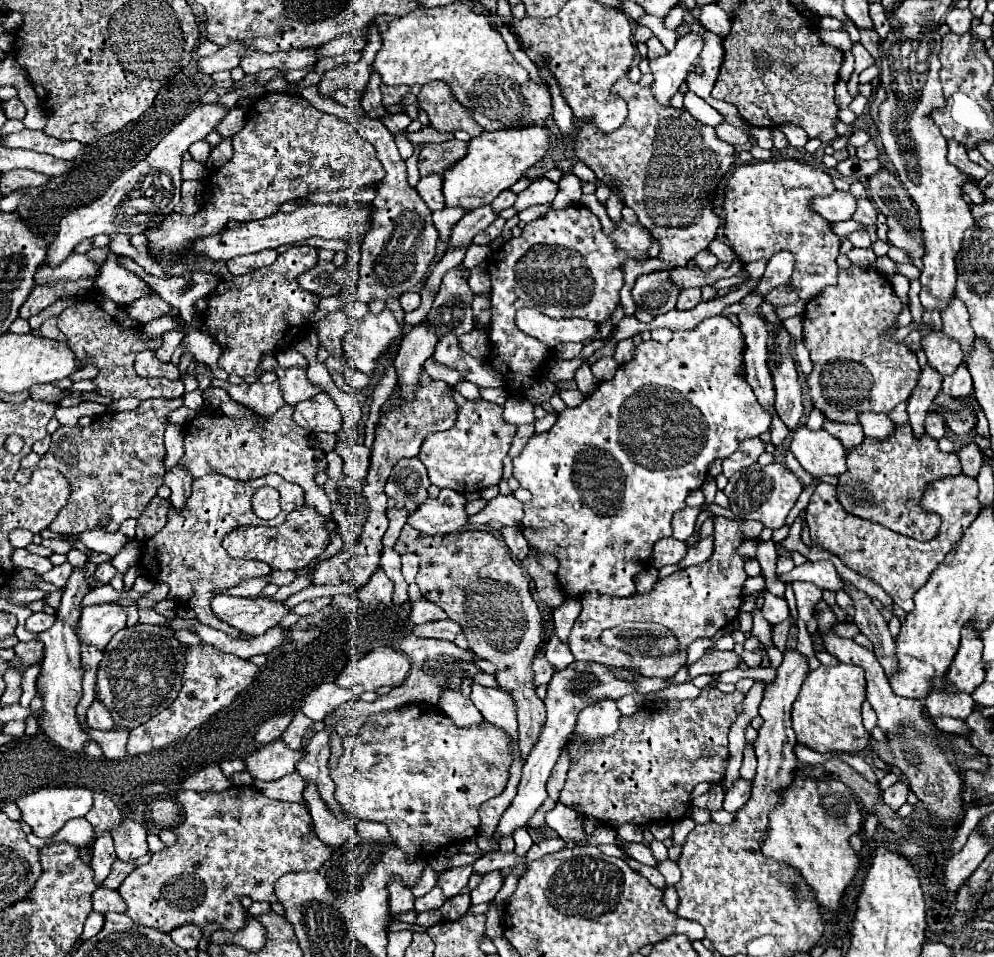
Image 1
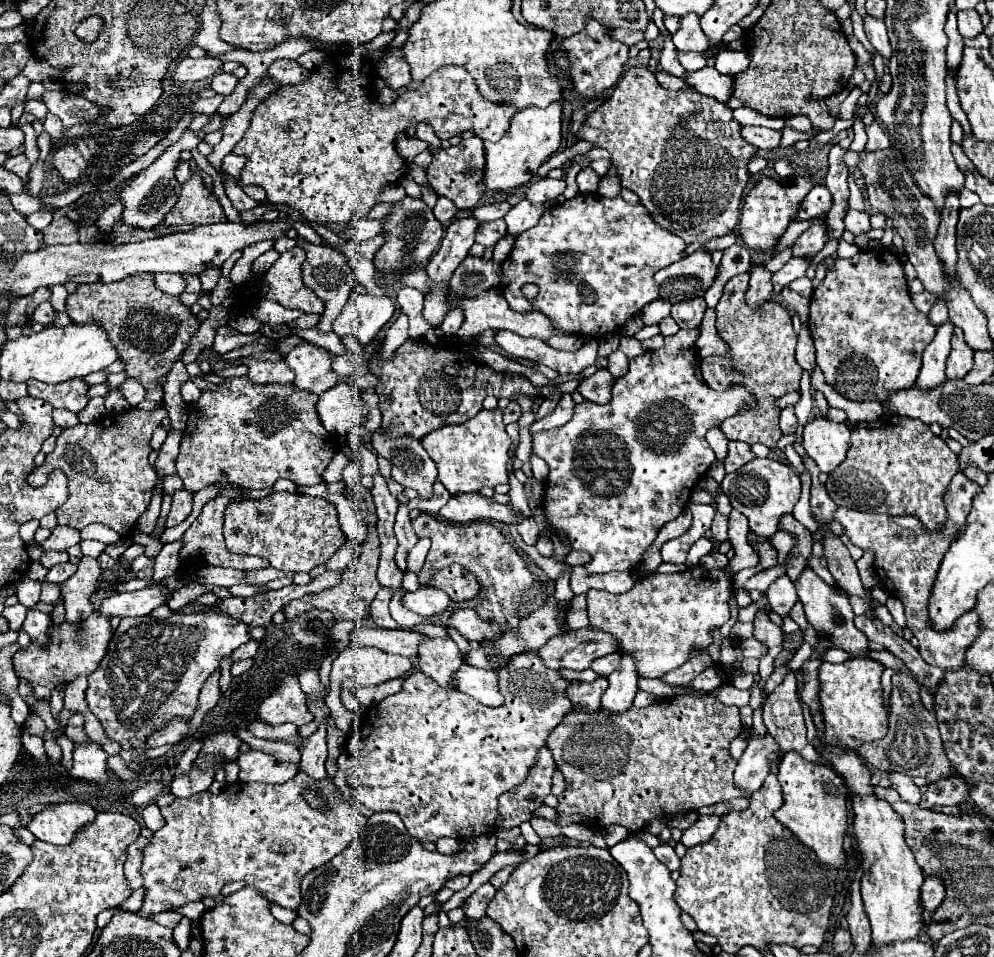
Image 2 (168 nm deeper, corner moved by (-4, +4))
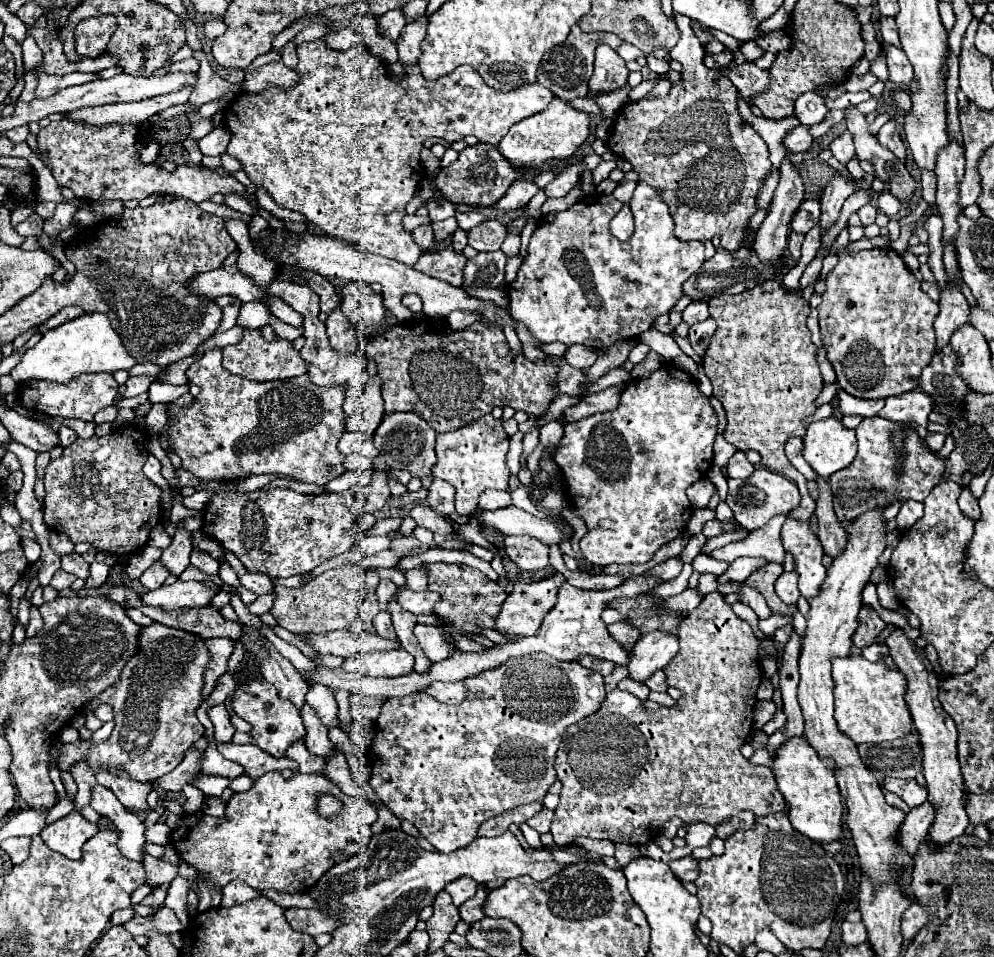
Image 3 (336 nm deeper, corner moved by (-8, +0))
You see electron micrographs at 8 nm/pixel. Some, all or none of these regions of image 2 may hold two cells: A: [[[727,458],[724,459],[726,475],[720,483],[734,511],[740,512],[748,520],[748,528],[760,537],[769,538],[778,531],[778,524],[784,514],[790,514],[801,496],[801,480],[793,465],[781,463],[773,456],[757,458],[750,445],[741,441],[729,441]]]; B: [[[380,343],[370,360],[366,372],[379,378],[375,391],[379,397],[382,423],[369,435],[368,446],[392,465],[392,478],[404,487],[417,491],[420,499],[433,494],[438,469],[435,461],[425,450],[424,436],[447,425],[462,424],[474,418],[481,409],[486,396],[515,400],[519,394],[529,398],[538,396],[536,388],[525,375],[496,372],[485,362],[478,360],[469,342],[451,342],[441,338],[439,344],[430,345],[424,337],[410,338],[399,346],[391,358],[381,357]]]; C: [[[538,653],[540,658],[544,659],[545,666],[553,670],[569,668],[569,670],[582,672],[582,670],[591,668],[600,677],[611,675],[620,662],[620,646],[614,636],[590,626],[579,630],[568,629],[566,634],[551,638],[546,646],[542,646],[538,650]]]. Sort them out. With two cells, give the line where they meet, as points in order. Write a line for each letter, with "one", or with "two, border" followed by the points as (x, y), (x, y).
A: two, border (756, 457), (734, 471), (726, 473)
B: two, border (380, 428), (392, 436), (406, 433), (421, 439)
C: two, border (619, 653), (614, 651), (602, 654), (589, 665), (590, 667)

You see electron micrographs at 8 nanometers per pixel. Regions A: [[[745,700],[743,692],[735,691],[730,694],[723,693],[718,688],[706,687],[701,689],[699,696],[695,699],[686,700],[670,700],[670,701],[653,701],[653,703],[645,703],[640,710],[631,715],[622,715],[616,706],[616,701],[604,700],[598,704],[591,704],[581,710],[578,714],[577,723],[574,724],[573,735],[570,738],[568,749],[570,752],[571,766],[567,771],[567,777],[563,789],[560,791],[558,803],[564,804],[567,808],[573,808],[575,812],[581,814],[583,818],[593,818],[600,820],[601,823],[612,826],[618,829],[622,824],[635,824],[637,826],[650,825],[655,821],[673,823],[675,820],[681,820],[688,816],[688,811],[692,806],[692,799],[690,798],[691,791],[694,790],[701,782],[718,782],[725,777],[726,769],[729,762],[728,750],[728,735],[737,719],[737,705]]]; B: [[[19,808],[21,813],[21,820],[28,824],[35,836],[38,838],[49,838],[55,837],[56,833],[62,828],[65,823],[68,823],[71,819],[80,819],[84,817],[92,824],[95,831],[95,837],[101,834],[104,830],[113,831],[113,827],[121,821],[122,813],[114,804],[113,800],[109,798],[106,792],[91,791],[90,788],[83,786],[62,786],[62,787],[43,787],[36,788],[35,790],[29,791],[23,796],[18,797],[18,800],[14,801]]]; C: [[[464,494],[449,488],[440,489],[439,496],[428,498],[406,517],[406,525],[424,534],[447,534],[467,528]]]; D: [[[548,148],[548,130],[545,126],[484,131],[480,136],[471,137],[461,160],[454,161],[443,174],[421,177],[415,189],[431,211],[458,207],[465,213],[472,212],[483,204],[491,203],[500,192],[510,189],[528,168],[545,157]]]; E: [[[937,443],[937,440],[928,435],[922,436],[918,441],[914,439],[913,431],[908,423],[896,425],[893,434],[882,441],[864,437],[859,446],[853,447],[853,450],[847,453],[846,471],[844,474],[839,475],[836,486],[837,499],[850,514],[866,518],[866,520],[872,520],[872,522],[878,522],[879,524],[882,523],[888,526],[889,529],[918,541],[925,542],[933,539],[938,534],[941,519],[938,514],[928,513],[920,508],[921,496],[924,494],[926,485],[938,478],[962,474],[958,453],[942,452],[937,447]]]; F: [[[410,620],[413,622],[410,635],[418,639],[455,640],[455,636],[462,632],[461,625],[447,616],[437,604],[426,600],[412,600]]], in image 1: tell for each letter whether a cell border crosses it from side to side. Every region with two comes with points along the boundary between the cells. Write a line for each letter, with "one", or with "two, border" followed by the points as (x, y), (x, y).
A: two, border (622, 715), (618, 718), (616, 730), (611, 735), (602, 739), (588, 744), (570, 738)
B: two, border (92, 791), (92, 803), (84, 816)
C: one
D: two, border (442, 174), (441, 194), (444, 206)
E: one
F: two, border (448, 617), (431, 621), (414, 625)

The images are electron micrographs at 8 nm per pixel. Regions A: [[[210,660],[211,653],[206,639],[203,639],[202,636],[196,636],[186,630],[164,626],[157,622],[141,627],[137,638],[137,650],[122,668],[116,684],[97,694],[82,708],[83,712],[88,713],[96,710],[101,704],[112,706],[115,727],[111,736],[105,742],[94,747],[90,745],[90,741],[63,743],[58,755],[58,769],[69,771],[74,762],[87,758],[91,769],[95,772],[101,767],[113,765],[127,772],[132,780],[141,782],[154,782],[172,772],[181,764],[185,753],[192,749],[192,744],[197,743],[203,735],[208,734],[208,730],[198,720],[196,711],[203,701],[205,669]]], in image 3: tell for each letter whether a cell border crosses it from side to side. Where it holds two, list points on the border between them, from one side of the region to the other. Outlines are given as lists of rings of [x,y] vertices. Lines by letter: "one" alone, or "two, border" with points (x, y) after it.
A: one

